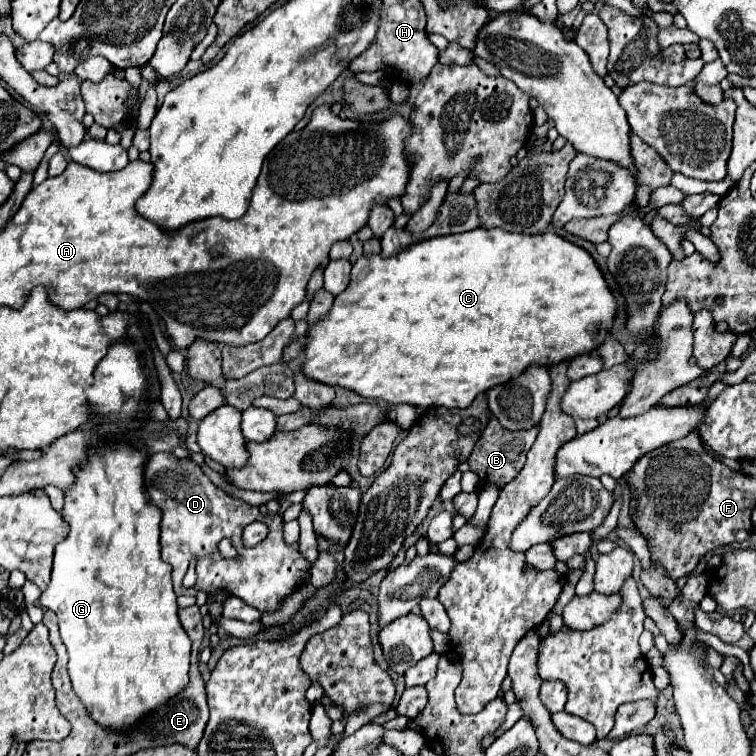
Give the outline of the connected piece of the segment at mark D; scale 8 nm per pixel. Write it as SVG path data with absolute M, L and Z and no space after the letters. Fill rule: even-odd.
M154 453L154 457L148 459L144 479L146 479L146 491L152 499L152 503L164 511L162 525L160 525L160 529L162 529L162 537L160 537L162 559L172 565L172 581L174 581L174 593L176 595L186 595L188 593L188 595L196 597L198 591L204 591L204 593L210 595L210 593L216 593L216 591L222 589L228 595L238 597L244 603L248 603L250 607L258 609L260 613L266 613L266 611L272 613L280 607L280 603L290 593L300 589L302 579L310 573L310 561L306 561L306 557L300 553L298 543L288 545L284 541L284 537L282 537L282 527L284 527L282 515L262 515L258 511L258 507L252 507L252 505L248 505L248 503L244 503L236 497L230 497L226 491L218 489L192 459L176 459L172 453ZM252 521L264 521L270 527L270 533L262 543L258 543L252 549L246 549L242 545L242 531ZM222 539L232 541L232 545L238 551L240 559L226 559L226 557L220 555L218 543ZM186 563L194 563L194 569L196 569L196 575L198 575L196 587L192 587L192 589L182 587L182 577L186 575Z

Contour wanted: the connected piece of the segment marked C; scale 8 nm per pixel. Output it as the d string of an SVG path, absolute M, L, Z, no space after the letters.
M474 229L450 237L432 237L430 241L420 241L418 245L410 245L410 249L402 249L398 257L382 257L380 253L364 253L358 257L358 261L352 265L350 285L346 291L336 295L332 309L314 323L306 337L306 361L302 363L302 373L312 379L320 381L332 387L344 387L350 391L356 391L360 397L366 399L378 399L390 405L408 403L414 407L450 407L450 409L464 409L468 407L478 393L488 391L490 387L496 387L500 383L506 383L510 377L518 377L530 363L536 365L552 365L556 361L572 359L576 355L592 353L604 337L612 329L616 313L616 301L610 293L606 279L602 271L596 267L594 259L578 245L562 239L556 233L540 233L540 235L518 235L518 233L506 233L502 229Z

